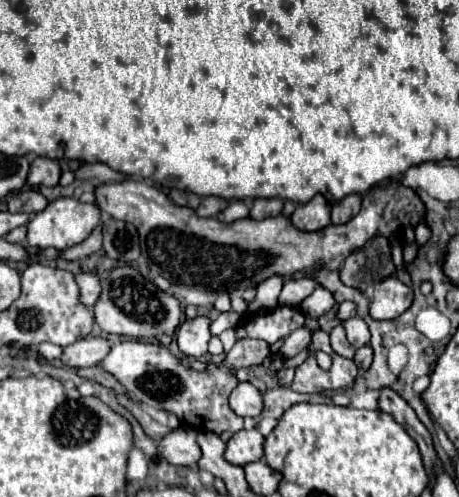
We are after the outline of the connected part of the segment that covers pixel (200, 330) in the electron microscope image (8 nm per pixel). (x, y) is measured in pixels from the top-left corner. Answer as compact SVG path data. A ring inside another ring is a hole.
M195 316L193 320L183 320L177 326L177 344L185 356L201 358L207 354L207 344L211 340L209 332L211 320L207 316Z

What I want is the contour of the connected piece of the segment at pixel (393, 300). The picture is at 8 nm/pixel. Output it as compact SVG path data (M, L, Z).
M391 276L377 284L371 300L371 318L391 320L401 316L413 302L413 290L399 278Z

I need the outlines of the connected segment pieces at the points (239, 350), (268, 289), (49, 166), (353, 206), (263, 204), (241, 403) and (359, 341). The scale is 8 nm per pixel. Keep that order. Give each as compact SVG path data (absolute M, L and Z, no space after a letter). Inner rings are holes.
M241 338L237 340L237 344L231 348L227 360L221 364L223 368L231 368L231 370L239 370L239 368L249 368L249 366L257 366L263 364L263 360L271 354L269 344L259 340L259 338Z
M275 274L275 278L267 278L267 282L261 282L257 286L255 300L249 302L249 306L247 306L245 318L247 318L247 314L267 314L267 310L275 310L277 298L283 288L283 280L285 280L283 276Z
M37 156L31 162L31 172L29 172L29 186L57 186L61 178L61 166L57 160Z
M349 194L343 200L335 202L331 210L333 224L345 224L351 216L355 216L355 212L361 208L361 200L363 200L361 194Z
M257 198L249 216L253 220L263 220L269 216L277 216L283 210L283 200L281 198L273 198L273 200L265 200L265 198Z
M241 382L233 392L231 392L231 408L235 414L243 416L243 418L255 418L263 412L263 396L261 392L249 384L249 382Z
M351 316L347 322L343 322L343 326L345 326L345 330L347 330L347 340L351 342L351 346L353 346L355 350L359 350L359 348L363 348L363 346L369 344L371 334L369 334L369 326L365 324L363 318Z

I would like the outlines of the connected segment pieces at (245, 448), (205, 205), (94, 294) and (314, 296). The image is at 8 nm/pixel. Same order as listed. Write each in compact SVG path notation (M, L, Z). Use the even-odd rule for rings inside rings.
M257 428L251 430L239 430L233 434L233 438L227 442L225 460L237 466L245 466L251 462L261 460L263 456L263 434Z
M207 196L207 198L203 198L201 206L197 208L197 214L199 216L217 216L223 208L227 208L227 204L229 204L229 200L225 200L225 198Z
M81 272L75 276L75 282L79 286L79 302L83 302L87 308L93 308L95 300L101 294L99 278L93 272Z
M317 286L317 288L301 302L301 310L303 310L305 318L319 318L321 314L329 312L333 306L335 306L333 294L331 294L327 288L323 288L323 286Z

